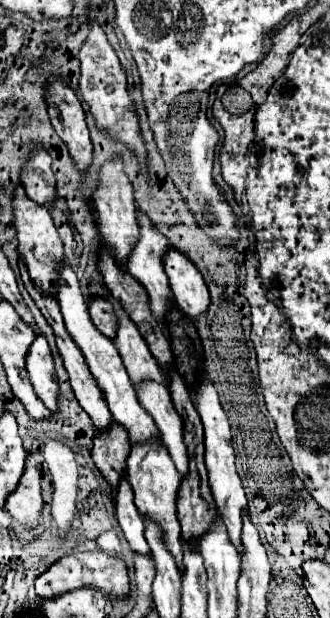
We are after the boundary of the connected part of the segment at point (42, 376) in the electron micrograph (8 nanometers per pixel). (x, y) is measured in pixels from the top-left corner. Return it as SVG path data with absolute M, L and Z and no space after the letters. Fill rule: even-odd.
M37 335L31 343L27 355L25 355L25 369L29 373L29 381L37 393L37 397L45 403L47 409L55 409L57 399L57 383L53 379L53 359L51 349L47 345L47 339L43 335Z

